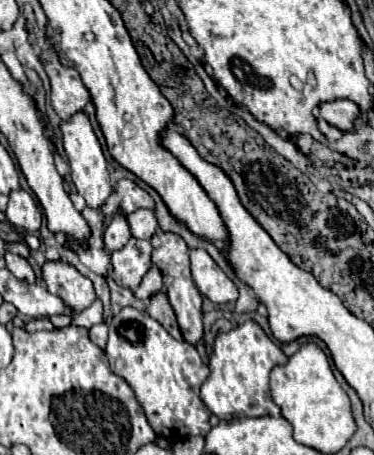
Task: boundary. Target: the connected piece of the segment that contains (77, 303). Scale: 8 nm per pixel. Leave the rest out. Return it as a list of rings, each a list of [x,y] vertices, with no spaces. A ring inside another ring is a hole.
[[[47,261],[43,265],[43,283],[47,285],[47,291],[61,297],[75,315],[87,309],[97,297],[91,281],[63,261]]]

